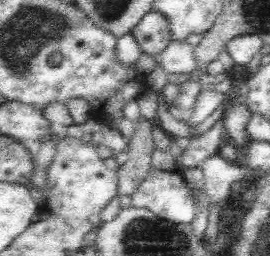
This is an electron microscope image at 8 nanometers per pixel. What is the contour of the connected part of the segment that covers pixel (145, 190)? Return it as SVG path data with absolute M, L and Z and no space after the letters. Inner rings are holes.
M152 168L132 192L132 205L153 211L159 219L190 224L196 206L193 190L181 170Z

